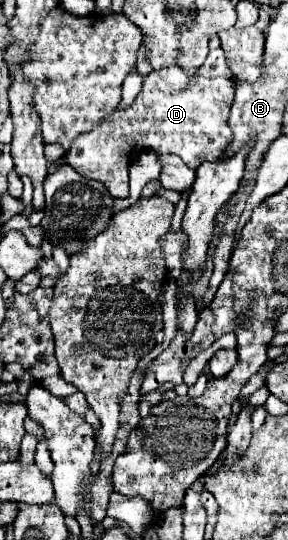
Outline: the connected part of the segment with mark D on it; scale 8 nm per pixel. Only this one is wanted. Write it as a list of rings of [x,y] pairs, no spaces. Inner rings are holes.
[[[170,65],[146,75],[144,87],[134,99],[132,105],[120,109],[116,107],[110,115],[106,115],[94,129],[80,133],[70,151],[64,155],[64,161],[82,177],[90,177],[94,181],[102,181],[114,197],[128,197],[128,169],[140,157],[142,151],[156,151],[158,155],[174,153],[198,169],[204,161],[222,159],[228,145],[232,143],[232,129],[228,125],[228,113],[234,99],[234,81],[230,79],[204,79],[204,77],[188,77],[178,65]]]

